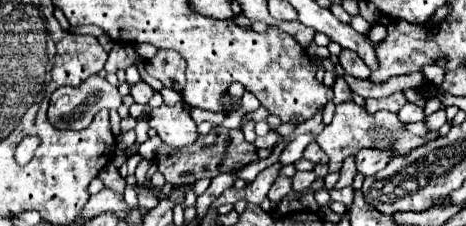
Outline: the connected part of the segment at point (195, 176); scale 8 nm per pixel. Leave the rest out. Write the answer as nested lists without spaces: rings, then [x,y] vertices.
[[[215,126],[209,134],[199,134],[197,140],[193,142],[193,146],[189,144],[181,150],[175,150],[167,144],[161,144],[161,148],[157,150],[153,160],[157,162],[157,172],[161,172],[165,176],[165,180],[169,184],[173,184],[173,188],[179,188],[179,186],[189,186],[195,180],[213,178],[219,172],[241,168],[245,164],[255,162],[257,160],[257,148],[243,138],[243,132],[239,128],[229,130],[223,126]]]

